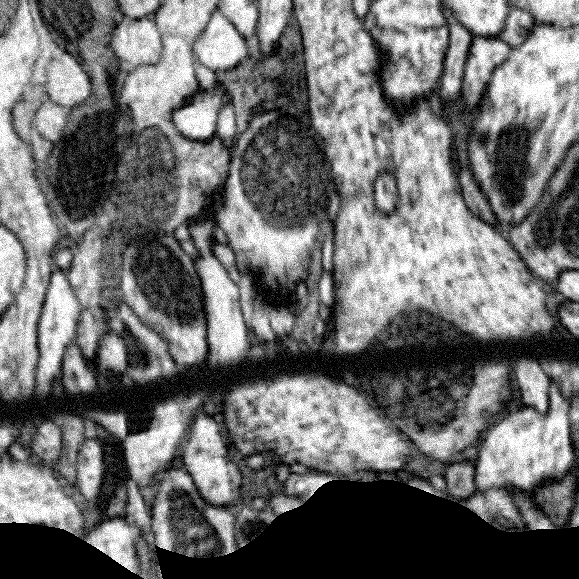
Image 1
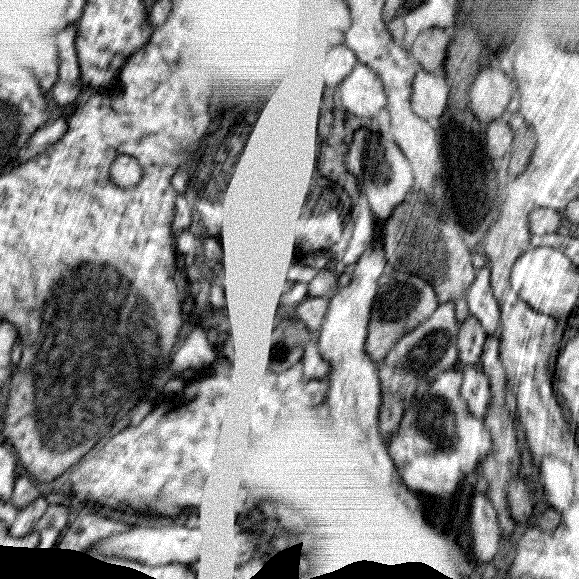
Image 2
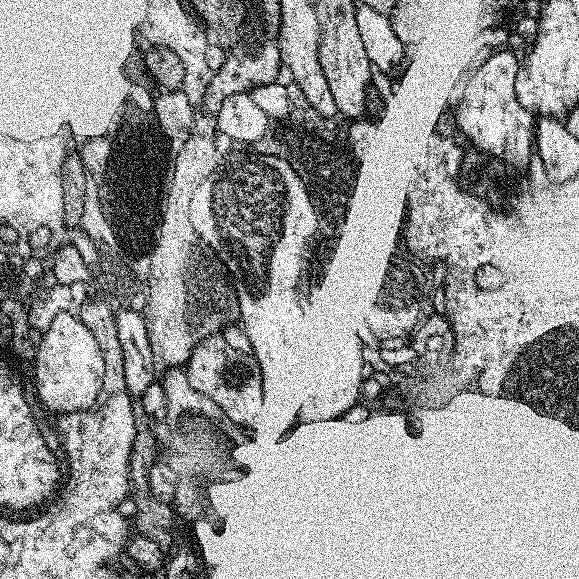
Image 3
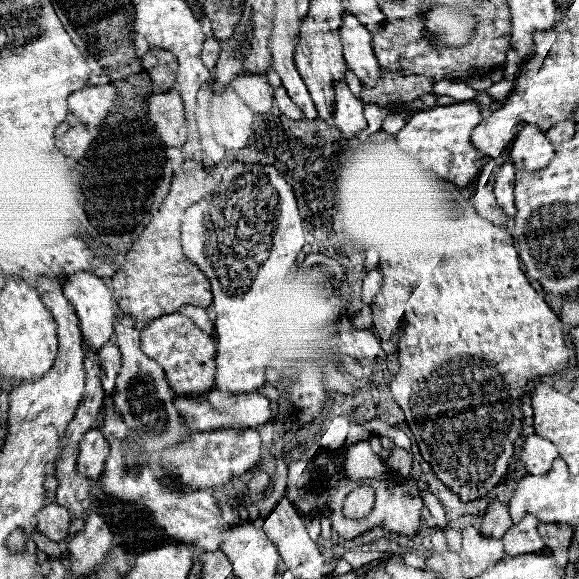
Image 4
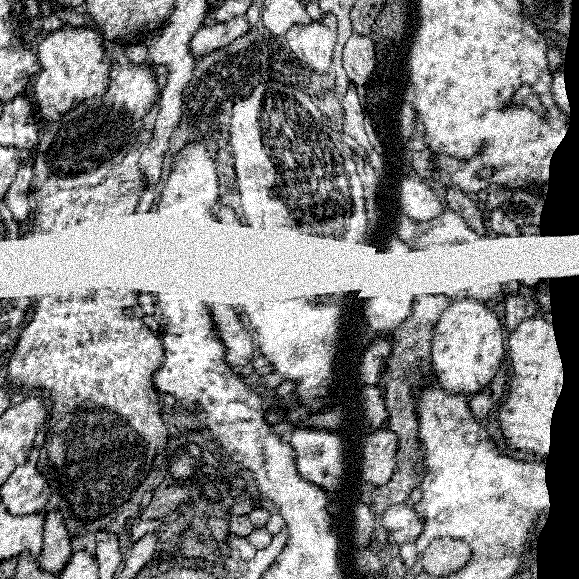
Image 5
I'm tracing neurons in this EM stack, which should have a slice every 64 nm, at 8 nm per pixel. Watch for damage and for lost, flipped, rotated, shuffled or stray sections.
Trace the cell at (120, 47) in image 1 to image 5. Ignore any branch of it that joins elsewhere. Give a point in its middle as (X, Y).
(358, 58)

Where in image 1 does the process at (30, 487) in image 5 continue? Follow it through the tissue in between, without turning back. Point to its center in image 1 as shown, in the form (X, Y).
(536, 385)

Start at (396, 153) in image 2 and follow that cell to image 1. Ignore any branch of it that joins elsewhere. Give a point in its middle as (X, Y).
(198, 119)

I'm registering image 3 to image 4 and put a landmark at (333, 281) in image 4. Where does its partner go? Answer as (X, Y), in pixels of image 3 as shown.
(408, 286)

